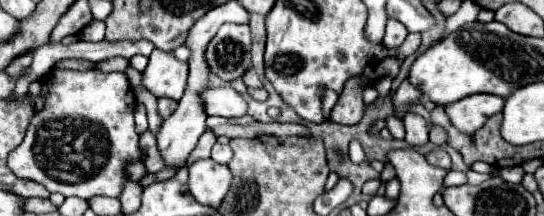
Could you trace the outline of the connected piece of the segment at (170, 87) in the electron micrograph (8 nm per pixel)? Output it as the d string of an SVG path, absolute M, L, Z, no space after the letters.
M154 49L146 73L142 73L146 89L156 97L168 97L180 101L186 89L188 63L178 61L172 53Z

